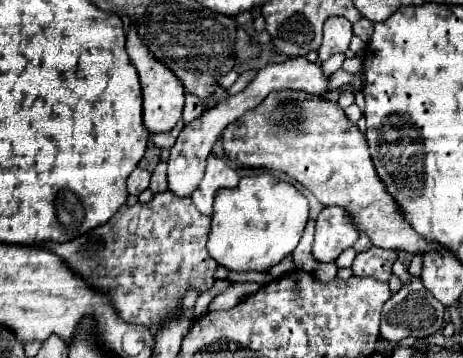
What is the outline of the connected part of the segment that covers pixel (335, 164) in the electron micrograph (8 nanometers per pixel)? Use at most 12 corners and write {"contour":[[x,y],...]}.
{"contour":[[272,92],[224,154],[288,174],[372,246],[444,250],[402,218],[344,110]]}

